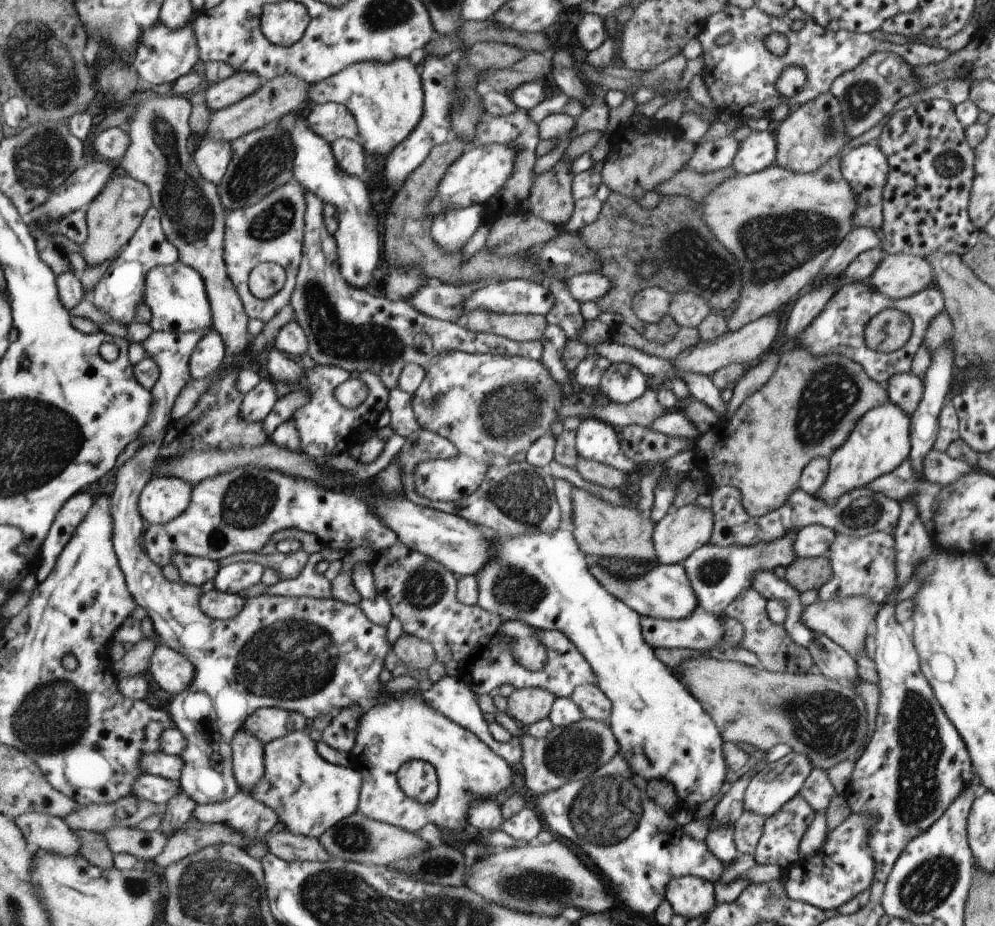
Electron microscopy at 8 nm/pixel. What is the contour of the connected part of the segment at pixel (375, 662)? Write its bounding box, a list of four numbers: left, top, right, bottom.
[110,322,397,805]

